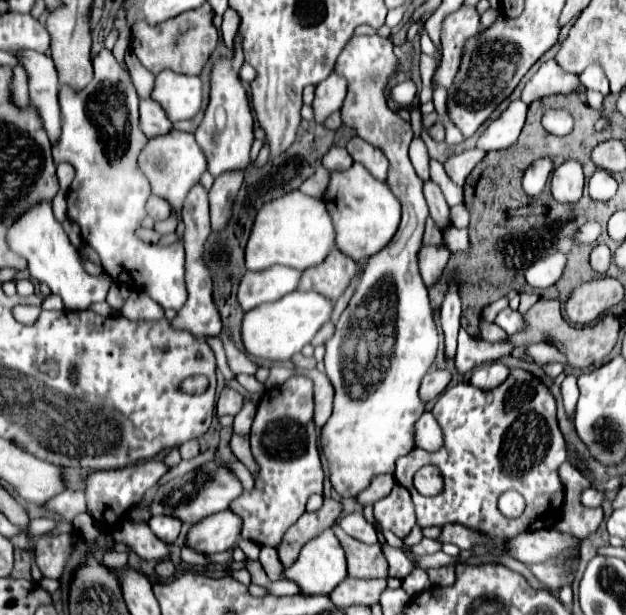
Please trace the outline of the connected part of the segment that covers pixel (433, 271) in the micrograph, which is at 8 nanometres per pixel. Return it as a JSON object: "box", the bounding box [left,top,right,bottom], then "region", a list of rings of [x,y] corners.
{"box":[418,245,450,287],"region":[[[444,245],[442,247],[424,247],[420,251],[420,261],[418,261],[420,273],[428,287],[432,287],[440,281],[448,259],[450,259],[450,251]]]}

